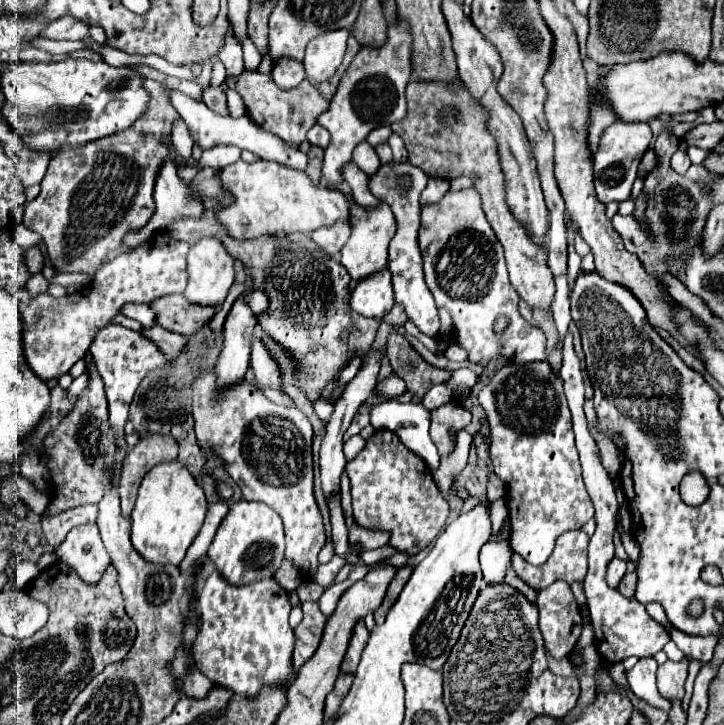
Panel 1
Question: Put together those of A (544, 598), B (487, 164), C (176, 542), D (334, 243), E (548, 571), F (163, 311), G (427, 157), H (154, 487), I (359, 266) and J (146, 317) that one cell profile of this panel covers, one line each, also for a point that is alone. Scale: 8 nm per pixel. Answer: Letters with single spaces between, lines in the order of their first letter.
A
B G
C H
D
E
F
I
J

